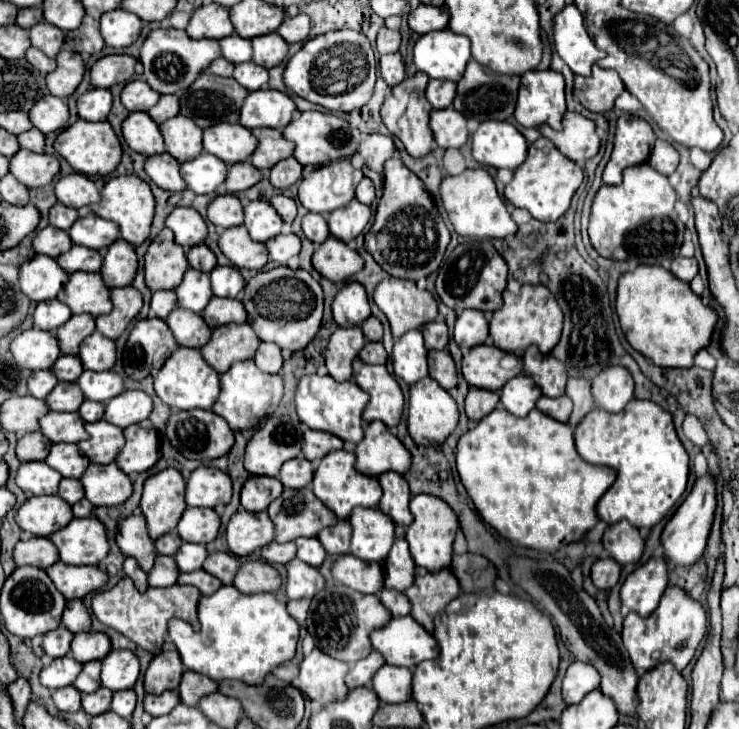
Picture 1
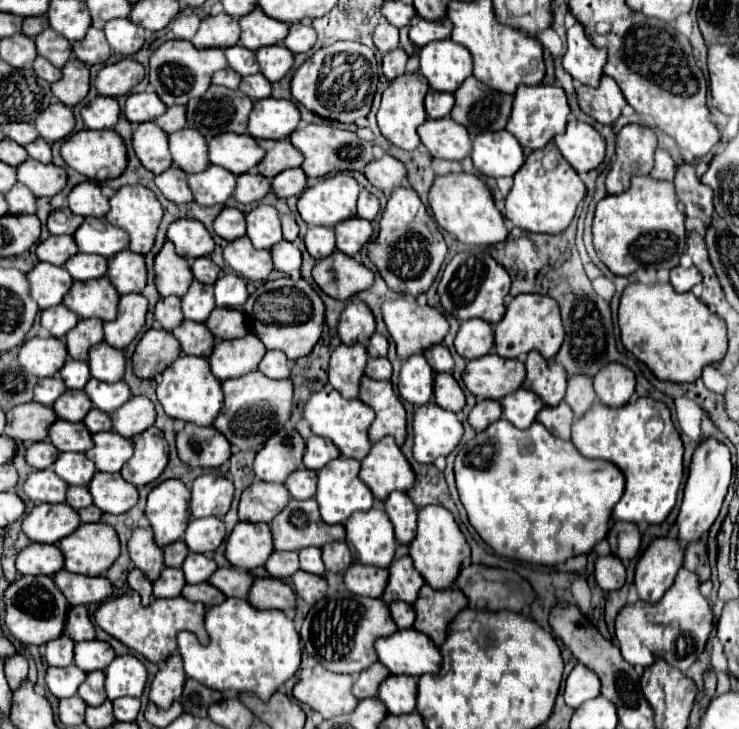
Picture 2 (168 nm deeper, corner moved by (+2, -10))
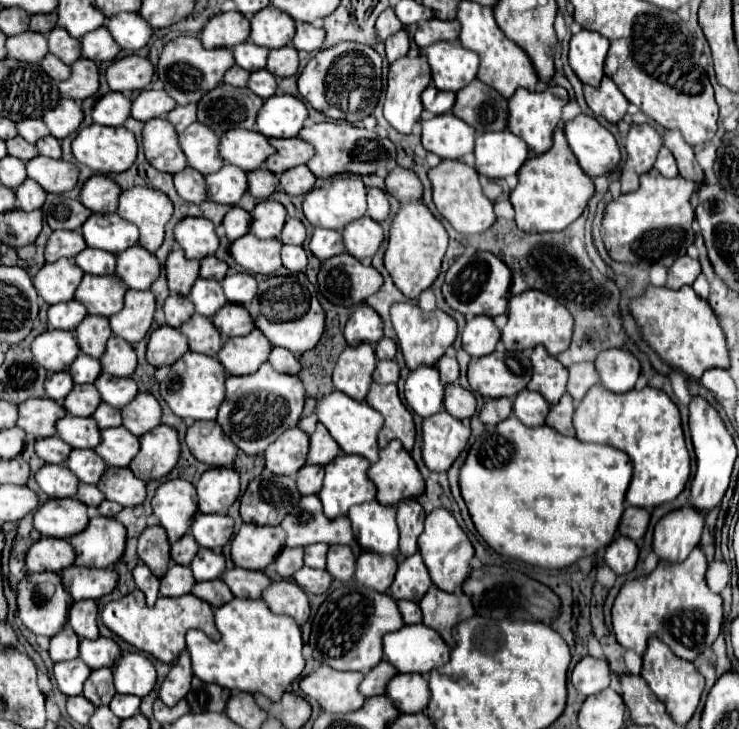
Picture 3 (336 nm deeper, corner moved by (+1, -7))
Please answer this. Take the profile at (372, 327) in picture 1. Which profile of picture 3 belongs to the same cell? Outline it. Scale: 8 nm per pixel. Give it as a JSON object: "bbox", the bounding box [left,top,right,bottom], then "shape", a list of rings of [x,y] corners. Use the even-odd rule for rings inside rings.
{"bbox":[375,337,397,359],"shape":[[[383,337],[383,339],[379,339],[379,343],[375,343],[377,359],[395,359],[395,353],[397,353],[397,345],[393,339]]]}

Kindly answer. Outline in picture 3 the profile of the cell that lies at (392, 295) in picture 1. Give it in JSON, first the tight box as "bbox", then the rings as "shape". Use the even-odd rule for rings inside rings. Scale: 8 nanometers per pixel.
{"bbox":[391,303,457,369],"shape":[[[395,303],[391,307],[391,321],[409,369],[415,369],[419,365],[435,365],[457,337],[457,323],[453,317],[449,317],[445,311],[425,313],[415,303]]]}

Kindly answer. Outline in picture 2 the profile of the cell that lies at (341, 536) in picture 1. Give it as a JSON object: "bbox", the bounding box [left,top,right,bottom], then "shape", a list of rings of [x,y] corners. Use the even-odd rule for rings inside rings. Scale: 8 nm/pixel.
{"bbox":[322,542,352,574],"shape":[[[332,542],[322,548],[322,560],[324,560],[324,566],[328,572],[342,574],[352,564],[352,554],[350,554],[346,542]]]}

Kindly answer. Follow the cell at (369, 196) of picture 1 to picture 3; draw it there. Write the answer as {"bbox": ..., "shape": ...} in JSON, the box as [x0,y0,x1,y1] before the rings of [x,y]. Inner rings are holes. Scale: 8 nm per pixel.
{"bbox":[367,189,389,223],"shape":[[[367,189],[367,215],[379,223],[389,215],[389,203],[381,189]]]}

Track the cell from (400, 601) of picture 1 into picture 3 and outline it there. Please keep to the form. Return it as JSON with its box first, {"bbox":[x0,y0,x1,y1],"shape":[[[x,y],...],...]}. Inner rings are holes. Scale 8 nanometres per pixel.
{"bbox":[399,601,421,625],"shape":[[[399,601],[399,611],[403,615],[403,621],[407,625],[411,623],[421,623],[421,611],[419,611],[419,605],[415,601]]]}

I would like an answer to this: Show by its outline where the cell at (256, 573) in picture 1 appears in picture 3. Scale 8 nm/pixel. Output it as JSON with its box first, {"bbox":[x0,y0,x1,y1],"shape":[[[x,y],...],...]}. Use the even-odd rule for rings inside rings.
{"bbox":[261,581,309,625],"shape":[[[273,581],[267,591],[263,591],[261,599],[273,613],[291,615],[299,625],[303,625],[309,617],[309,599],[305,591],[293,581]]]}

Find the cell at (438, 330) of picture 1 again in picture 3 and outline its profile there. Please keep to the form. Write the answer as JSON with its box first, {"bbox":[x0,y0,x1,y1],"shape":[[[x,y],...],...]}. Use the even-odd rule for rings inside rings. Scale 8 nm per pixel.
{"bbox":[435,355,459,383],"shape":[[[443,355],[435,367],[439,369],[443,383],[455,383],[459,379],[459,363],[453,355]]]}

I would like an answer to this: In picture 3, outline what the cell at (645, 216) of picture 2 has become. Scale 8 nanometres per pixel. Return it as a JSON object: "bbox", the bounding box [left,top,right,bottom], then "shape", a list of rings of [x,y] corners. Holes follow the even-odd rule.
{"bbox":[603,169,697,267],"shape":[[[651,169],[641,175],[637,191],[623,193],[619,199],[607,203],[603,213],[603,243],[613,261],[619,263],[659,263],[671,267],[671,263],[687,253],[695,235],[691,229],[693,207],[689,205],[691,193],[697,189],[693,181],[683,177],[667,179],[659,171]]]}

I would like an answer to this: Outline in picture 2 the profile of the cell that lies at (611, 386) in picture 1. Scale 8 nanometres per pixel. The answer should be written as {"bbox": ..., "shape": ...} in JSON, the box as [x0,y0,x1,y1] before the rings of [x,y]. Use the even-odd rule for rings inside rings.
{"bbox":[594,362,634,406],"shape":[[[618,362],[602,366],[594,376],[594,390],[596,396],[608,406],[622,406],[634,394],[634,372]]]}

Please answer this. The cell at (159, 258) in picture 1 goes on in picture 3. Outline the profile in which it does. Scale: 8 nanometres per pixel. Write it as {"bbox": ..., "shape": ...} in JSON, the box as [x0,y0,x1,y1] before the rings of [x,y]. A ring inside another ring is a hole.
{"bbox":[165,247,199,295],"shape":[[[175,247],[165,261],[167,285],[177,295],[189,295],[195,279],[199,277],[199,261],[185,259],[183,249]]]}

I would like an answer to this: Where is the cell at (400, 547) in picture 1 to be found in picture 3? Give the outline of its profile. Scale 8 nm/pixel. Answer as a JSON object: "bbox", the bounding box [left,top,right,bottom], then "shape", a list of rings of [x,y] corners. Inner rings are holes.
{"bbox":[387,553,431,601],"shape":[[[415,553],[411,557],[405,557],[399,563],[395,581],[393,581],[393,585],[389,587],[387,593],[395,601],[399,601],[399,599],[419,601],[427,593],[429,585],[431,585],[431,577],[427,573],[427,567],[425,567],[421,555]]]}

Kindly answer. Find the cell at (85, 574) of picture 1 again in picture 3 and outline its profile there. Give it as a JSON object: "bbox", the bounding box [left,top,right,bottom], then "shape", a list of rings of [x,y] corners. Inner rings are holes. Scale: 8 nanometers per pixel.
{"bbox":[61,565,117,601],"shape":[[[77,565],[63,569],[61,579],[63,587],[67,587],[67,593],[75,601],[99,599],[103,595],[109,595],[117,585],[117,573],[113,569],[89,569]]]}

